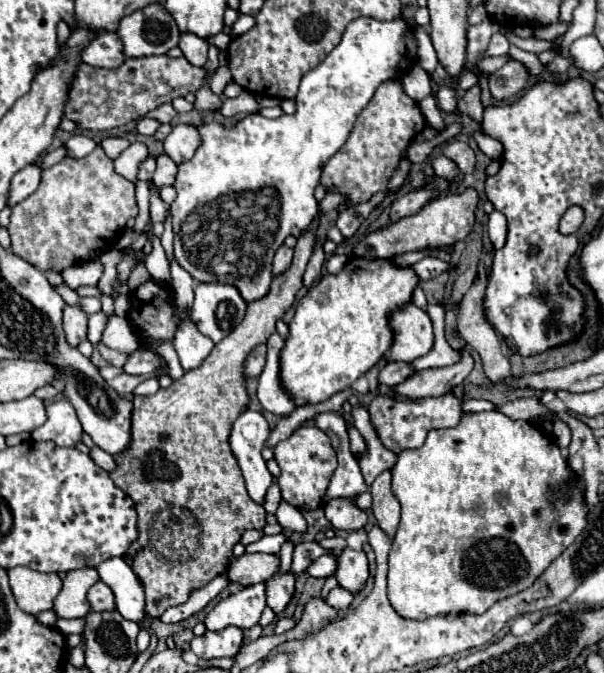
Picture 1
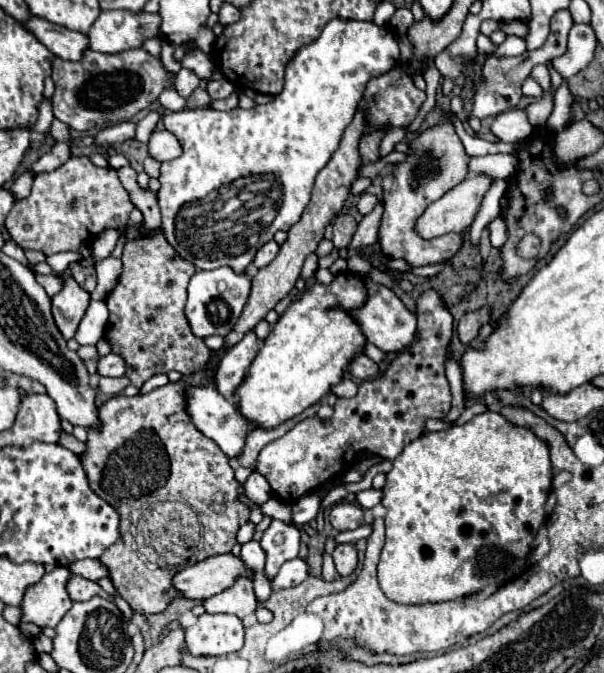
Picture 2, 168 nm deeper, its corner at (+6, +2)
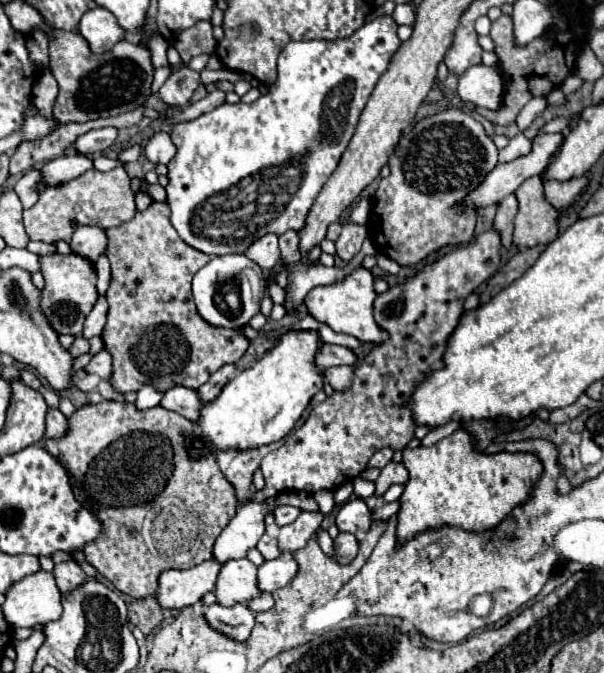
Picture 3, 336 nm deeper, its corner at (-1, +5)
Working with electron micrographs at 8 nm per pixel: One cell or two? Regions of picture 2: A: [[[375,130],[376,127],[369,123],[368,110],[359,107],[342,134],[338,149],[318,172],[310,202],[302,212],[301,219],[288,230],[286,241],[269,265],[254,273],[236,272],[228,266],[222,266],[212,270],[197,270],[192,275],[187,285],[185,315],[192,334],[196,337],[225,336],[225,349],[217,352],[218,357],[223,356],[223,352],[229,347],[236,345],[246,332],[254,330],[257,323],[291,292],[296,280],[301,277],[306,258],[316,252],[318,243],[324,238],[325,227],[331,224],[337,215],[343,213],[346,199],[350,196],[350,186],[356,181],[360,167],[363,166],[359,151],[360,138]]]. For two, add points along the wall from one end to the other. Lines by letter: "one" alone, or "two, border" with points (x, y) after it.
A: two, border (252, 273), (251, 287), (247, 300), (232, 330), (224, 335)

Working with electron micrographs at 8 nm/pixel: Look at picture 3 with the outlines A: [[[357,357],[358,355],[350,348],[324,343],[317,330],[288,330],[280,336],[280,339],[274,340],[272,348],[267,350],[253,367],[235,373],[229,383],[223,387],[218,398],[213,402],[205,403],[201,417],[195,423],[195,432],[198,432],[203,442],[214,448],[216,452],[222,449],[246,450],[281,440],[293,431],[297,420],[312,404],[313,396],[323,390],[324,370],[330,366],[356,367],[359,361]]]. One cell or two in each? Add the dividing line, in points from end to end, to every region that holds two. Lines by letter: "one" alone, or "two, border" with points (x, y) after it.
A: two, border (324, 343), (315, 356), (315, 362), (323, 371)

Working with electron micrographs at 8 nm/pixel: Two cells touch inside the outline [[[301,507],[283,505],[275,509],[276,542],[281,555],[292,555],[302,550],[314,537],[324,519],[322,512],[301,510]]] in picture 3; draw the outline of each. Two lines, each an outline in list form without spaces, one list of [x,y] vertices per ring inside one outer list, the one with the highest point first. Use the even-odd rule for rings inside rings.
[[[283,505],[275,509],[275,512],[272,516],[275,518],[275,528],[280,528],[286,526],[286,524],[291,524],[295,522],[298,516],[303,513],[304,510],[301,510],[301,507]]]
[[[303,511],[295,522],[277,528],[276,542],[278,542],[281,555],[292,555],[302,550],[308,544],[308,540],[318,533],[323,519],[324,515],[320,511],[316,513]]]

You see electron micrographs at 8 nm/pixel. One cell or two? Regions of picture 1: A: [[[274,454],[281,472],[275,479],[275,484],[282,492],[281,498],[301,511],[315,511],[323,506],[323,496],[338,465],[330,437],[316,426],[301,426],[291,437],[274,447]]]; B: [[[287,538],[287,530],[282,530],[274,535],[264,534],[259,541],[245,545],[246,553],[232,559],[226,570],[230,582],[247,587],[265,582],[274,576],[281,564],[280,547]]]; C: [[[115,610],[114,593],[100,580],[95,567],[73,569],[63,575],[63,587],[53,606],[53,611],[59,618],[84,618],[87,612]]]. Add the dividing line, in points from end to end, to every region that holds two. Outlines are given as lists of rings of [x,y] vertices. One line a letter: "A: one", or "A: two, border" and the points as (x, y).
A: one
B: two, border (246, 553), (275, 552), (278, 554)
C: two, border (100, 581), (86, 593), (91, 610)

